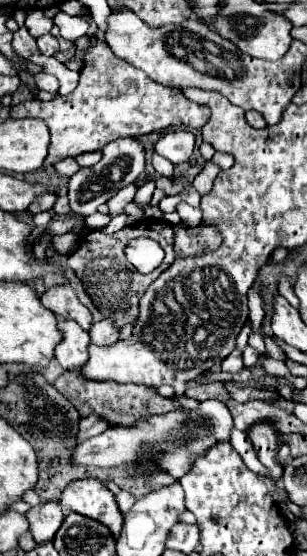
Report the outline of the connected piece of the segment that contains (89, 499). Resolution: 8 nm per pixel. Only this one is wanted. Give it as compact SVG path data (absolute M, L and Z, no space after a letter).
M95 478L71 482L61 496L61 506L67 512L77 512L101 522L103 526L109 528L115 540L119 538L123 526L123 514L117 508L115 496L103 482Z

